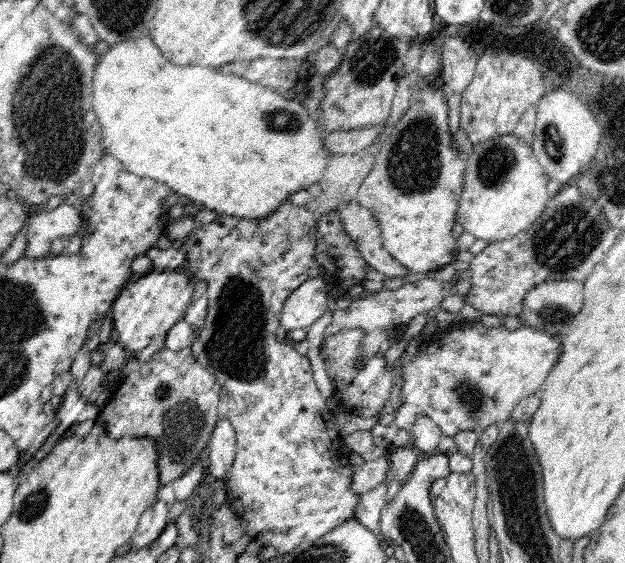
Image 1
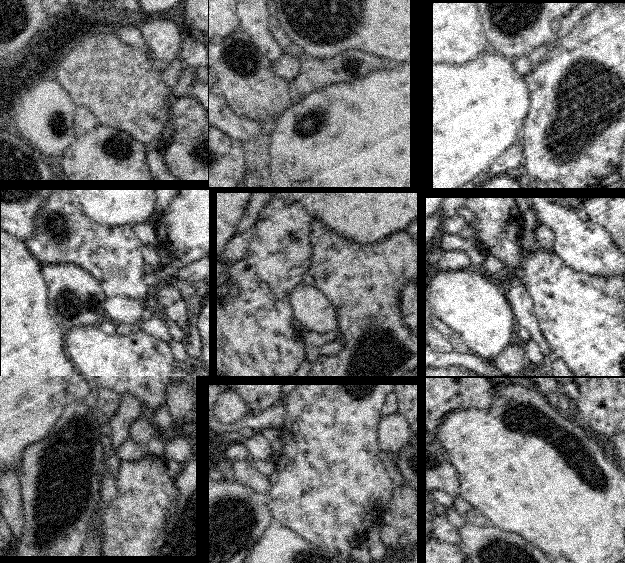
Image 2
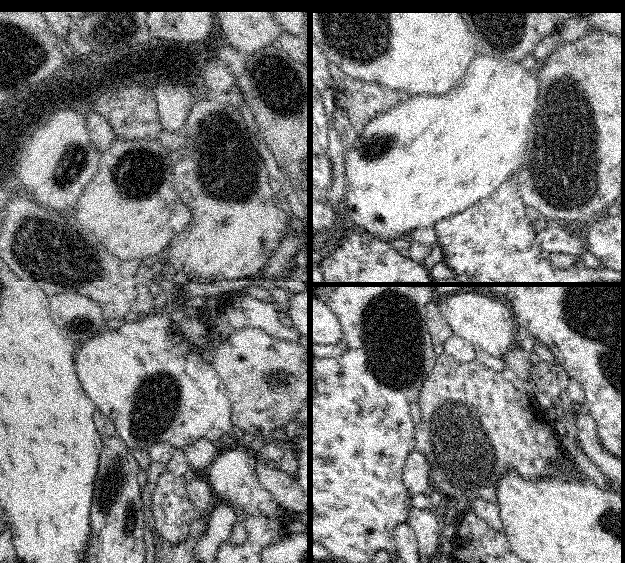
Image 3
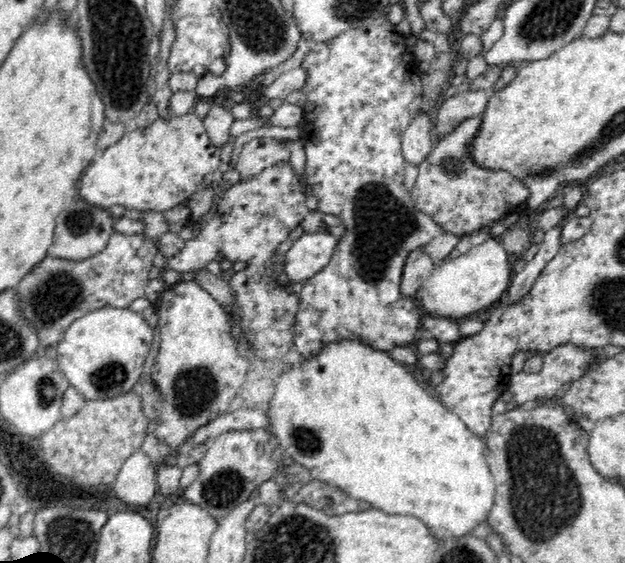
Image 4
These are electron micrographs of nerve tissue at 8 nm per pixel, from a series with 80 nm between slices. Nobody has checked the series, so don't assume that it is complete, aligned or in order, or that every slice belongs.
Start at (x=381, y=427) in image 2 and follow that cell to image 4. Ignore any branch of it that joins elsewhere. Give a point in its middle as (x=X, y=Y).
(x=418, y=141)

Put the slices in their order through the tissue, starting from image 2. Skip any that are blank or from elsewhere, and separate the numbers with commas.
2, 4, 1, 3

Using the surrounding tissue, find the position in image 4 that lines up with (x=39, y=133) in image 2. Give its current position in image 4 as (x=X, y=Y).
(x=22, y=382)

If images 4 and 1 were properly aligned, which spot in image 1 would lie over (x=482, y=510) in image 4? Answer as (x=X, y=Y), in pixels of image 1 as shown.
(x=111, y=71)

